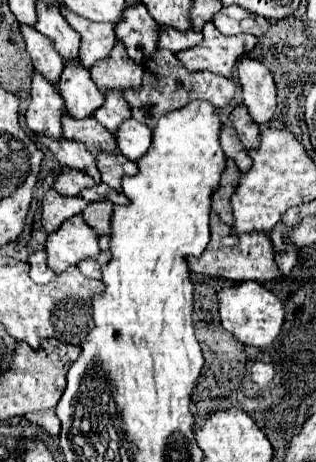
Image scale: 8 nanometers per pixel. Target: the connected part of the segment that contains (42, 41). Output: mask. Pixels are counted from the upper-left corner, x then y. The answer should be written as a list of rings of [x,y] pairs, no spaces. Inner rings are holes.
[[[20,25],[20,29],[22,29],[26,49],[32,57],[36,73],[44,75],[44,79],[48,79],[52,85],[56,85],[56,81],[60,79],[62,69],[64,69],[64,59],[60,59],[60,55],[56,55],[56,51],[52,51],[52,43],[48,43],[48,39],[44,35],[40,35],[34,27]]]

